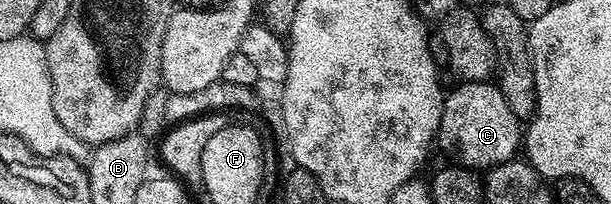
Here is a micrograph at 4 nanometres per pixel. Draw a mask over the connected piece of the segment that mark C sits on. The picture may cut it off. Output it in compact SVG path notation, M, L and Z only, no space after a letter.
M463 81L446 92L443 100L443 112L441 113L441 125L437 136L437 147L448 155L448 160L454 161L460 167L470 167L480 173L488 169L508 163L511 159L516 158L518 149L521 147L521 120L509 109L505 97L499 92L498 86L494 82L484 81L473 83Z

